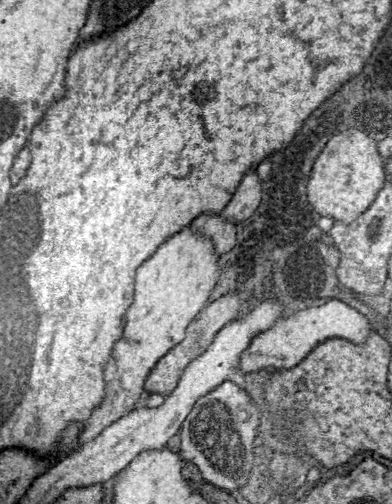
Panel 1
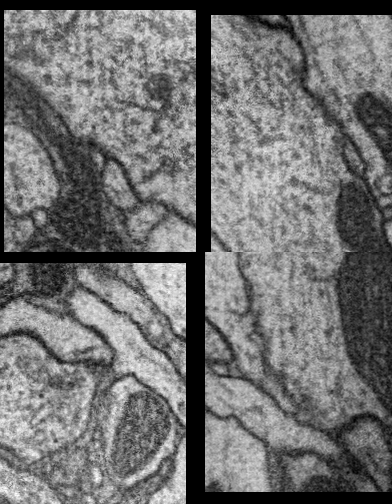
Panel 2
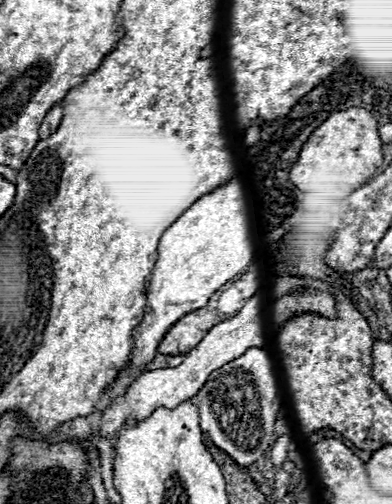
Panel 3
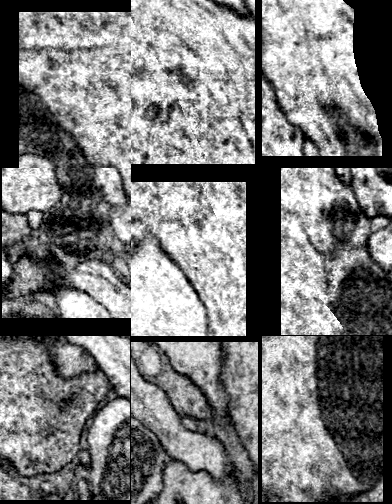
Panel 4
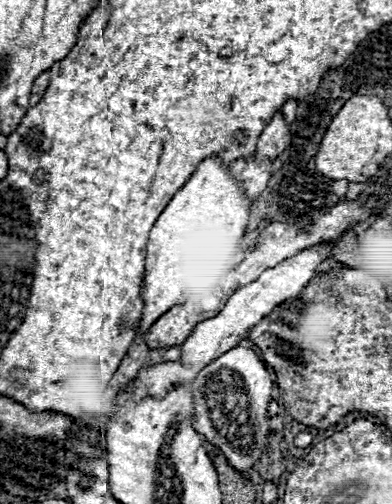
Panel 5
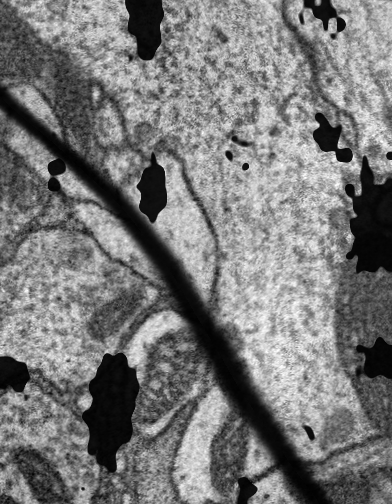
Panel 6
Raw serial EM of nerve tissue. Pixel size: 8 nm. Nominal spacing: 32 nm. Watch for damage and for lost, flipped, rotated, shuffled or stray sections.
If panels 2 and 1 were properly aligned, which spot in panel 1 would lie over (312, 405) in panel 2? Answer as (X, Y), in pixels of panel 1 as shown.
(65, 438)

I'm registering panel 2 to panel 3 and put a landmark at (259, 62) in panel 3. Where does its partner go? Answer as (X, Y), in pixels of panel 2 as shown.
(96, 78)

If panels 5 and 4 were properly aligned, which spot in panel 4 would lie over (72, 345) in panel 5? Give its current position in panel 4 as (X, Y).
(275, 444)

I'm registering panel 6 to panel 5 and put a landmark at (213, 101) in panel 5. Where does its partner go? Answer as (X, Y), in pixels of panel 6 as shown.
(176, 97)

